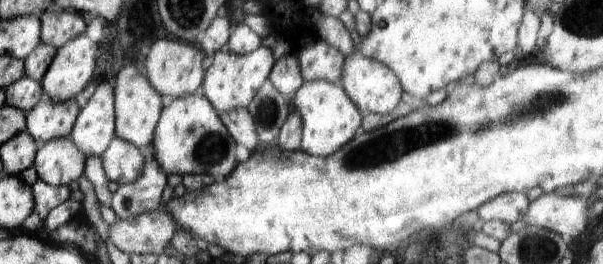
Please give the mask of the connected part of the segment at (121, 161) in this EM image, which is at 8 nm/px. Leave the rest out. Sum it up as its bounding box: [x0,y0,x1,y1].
[103,136,146,186]

